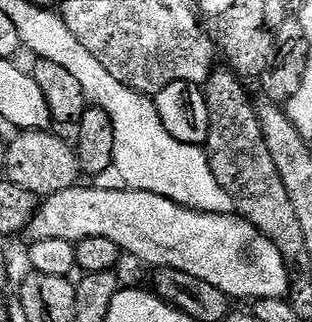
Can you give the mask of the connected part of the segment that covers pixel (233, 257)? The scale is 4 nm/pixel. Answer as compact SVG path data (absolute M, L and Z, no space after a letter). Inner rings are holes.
M74 186L63 190L59 194L48 197L38 207L35 218L29 223L27 232L32 235L32 239L47 240L49 238L63 238L64 240L72 240L74 242L82 240L83 238L111 238L111 242L115 242L122 250L122 253L134 256L137 260L142 260L145 264L150 264L153 270L159 268L170 268L171 270L183 270L183 274L191 274L194 278L203 278L203 282L211 282L211 286L216 286L218 290L223 290L223 294L227 294L234 301L249 300L248 302L256 302L261 299L279 299L290 295L291 285L289 282L289 267L285 264L283 254L279 254L279 250L275 246L275 242L271 242L271 238L263 235L259 229L245 219L240 214L230 214L224 216L223 214L211 214L210 212L196 212L190 208L179 206L175 202L171 202L167 198L163 198L159 194L151 194L150 192L134 192L126 190L124 187L116 186L117 188L81 188L82 186Z

